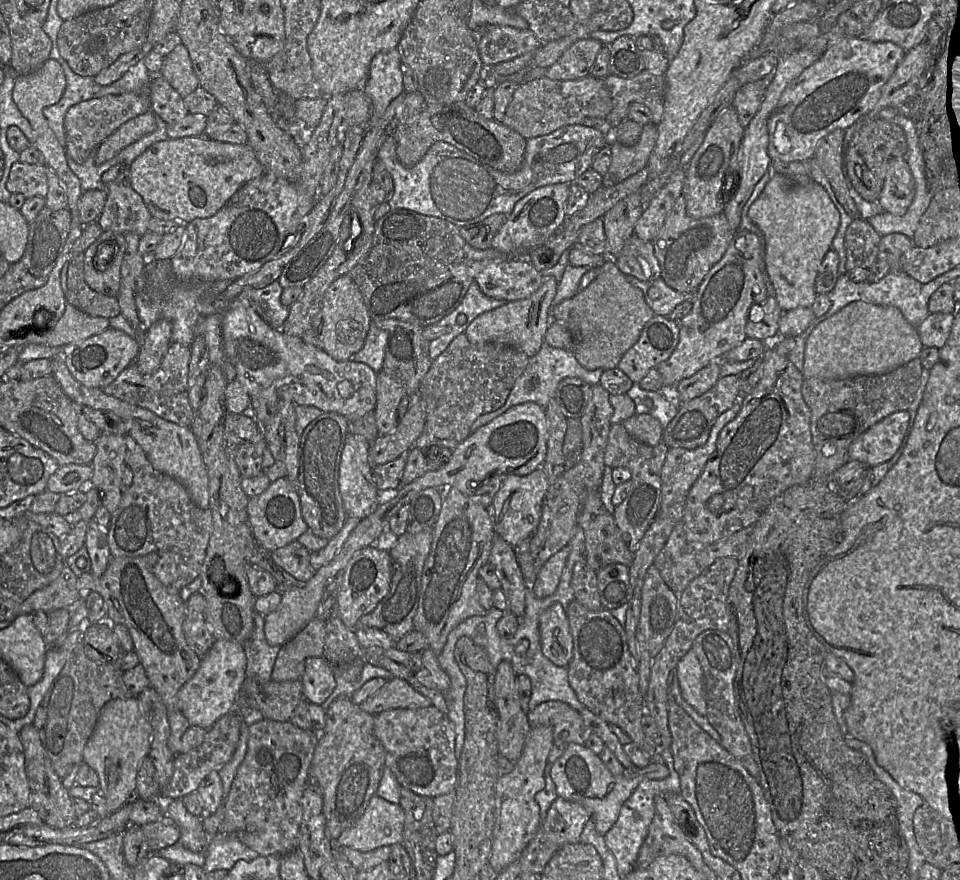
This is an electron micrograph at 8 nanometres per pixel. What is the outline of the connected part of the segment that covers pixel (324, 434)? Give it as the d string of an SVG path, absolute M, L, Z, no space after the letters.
M322 412L310 422L299 438L299 473L297 490L302 516L308 529L330 540L344 526L347 514L339 490L338 477L345 439L351 433L349 421L335 412Z

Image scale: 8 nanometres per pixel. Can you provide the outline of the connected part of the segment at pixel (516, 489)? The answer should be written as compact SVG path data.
M543 467L525 476L504 475L502 485L495 494L490 507L495 533L512 547L529 539L539 524L548 486L548 479Z

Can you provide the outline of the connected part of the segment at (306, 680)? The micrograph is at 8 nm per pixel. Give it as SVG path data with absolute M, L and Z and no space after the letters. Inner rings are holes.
M323 656L307 658L300 681L304 699L322 705L336 686L333 665Z

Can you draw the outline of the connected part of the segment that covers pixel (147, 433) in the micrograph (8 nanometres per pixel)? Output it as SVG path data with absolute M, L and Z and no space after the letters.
M63 356L52 359L52 376L63 392L81 406L112 412L127 426L128 434L141 446L153 467L178 480L187 489L192 501L201 509L209 508L208 472L191 427L167 421L152 411L108 395L101 388L87 387L69 372Z

